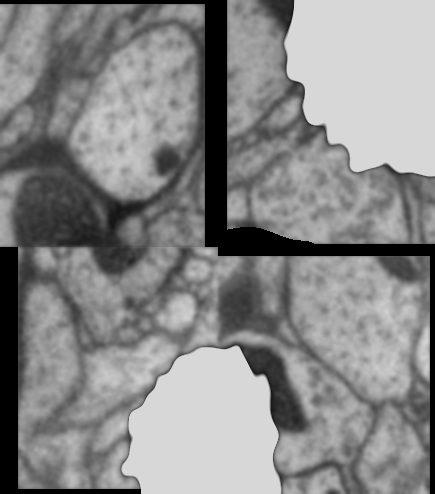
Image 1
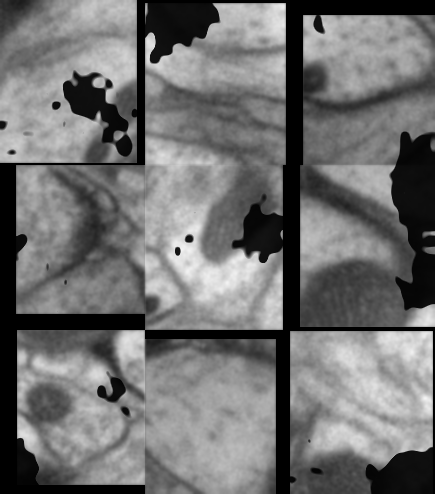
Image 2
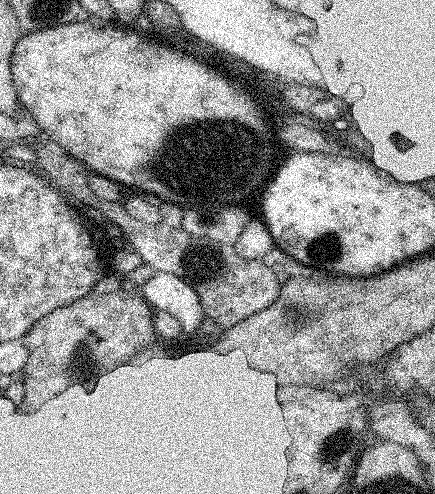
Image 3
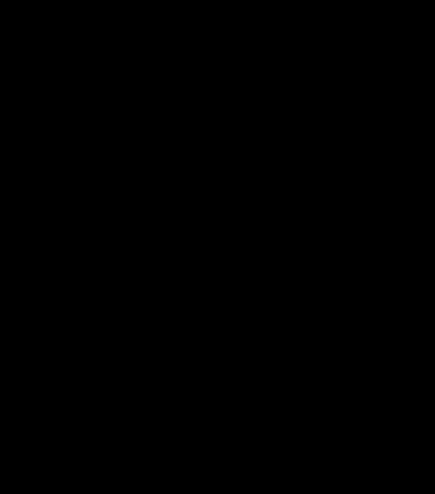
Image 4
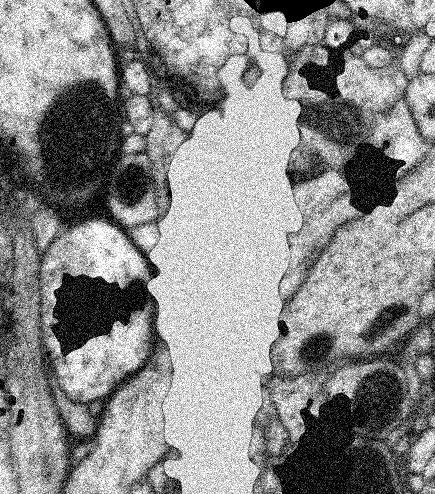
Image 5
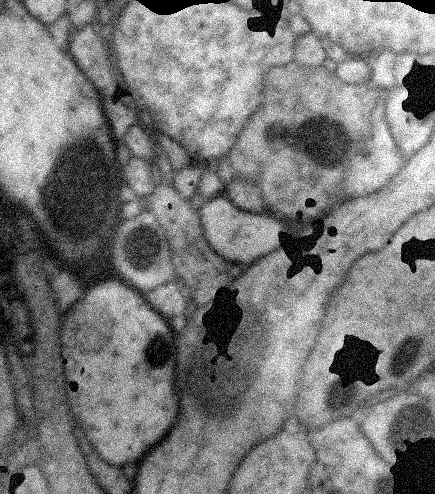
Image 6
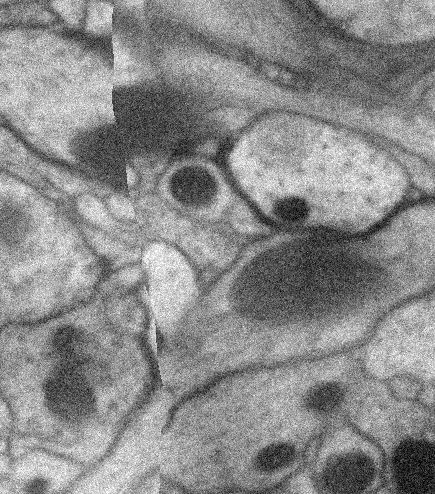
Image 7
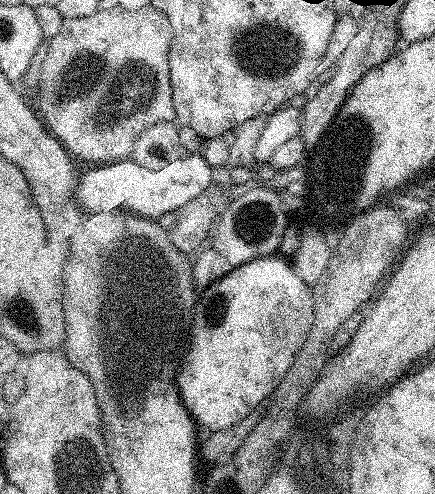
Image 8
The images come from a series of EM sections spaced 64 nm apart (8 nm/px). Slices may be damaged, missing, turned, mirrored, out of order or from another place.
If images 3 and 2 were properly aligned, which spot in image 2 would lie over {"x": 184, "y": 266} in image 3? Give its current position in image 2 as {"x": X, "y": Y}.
{"x": 32, "y": 403}

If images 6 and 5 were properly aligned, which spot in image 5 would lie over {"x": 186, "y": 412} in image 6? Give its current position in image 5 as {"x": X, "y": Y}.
{"x": 157, "y": 355}

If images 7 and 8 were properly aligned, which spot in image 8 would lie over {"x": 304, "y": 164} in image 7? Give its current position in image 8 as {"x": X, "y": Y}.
{"x": 255, "y": 335}

